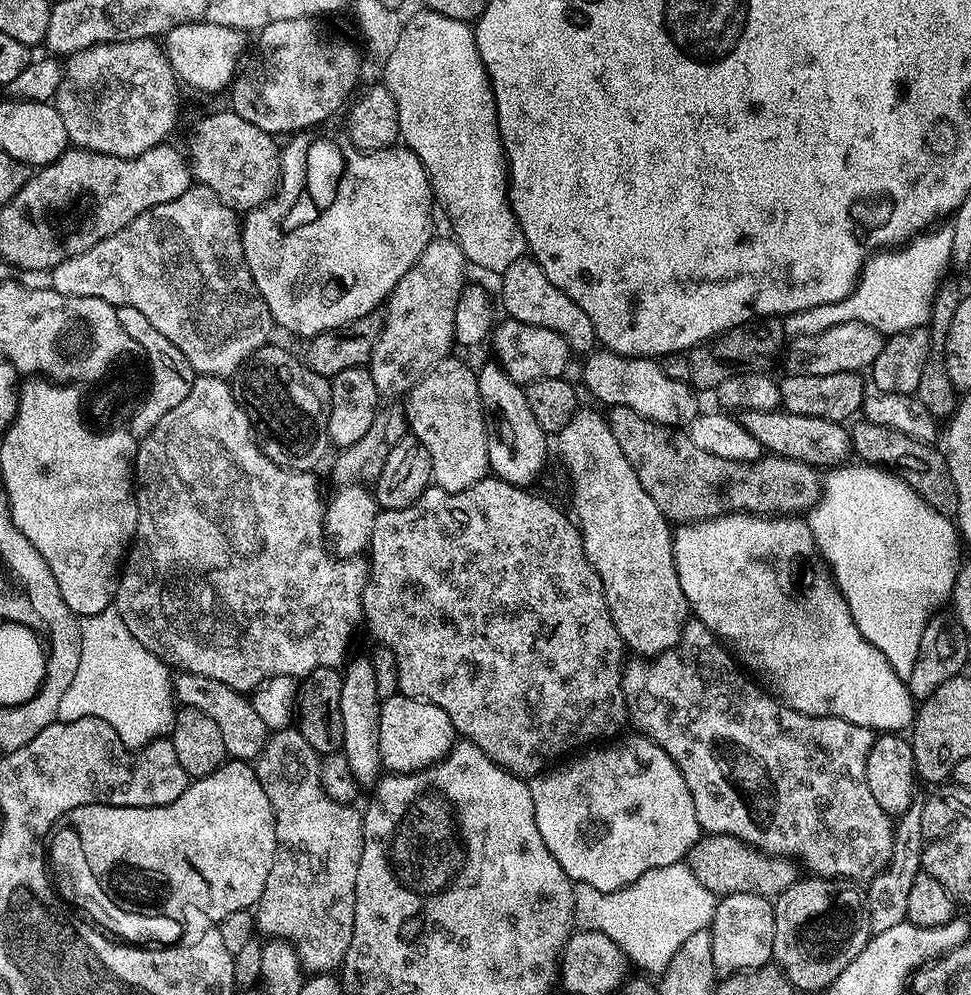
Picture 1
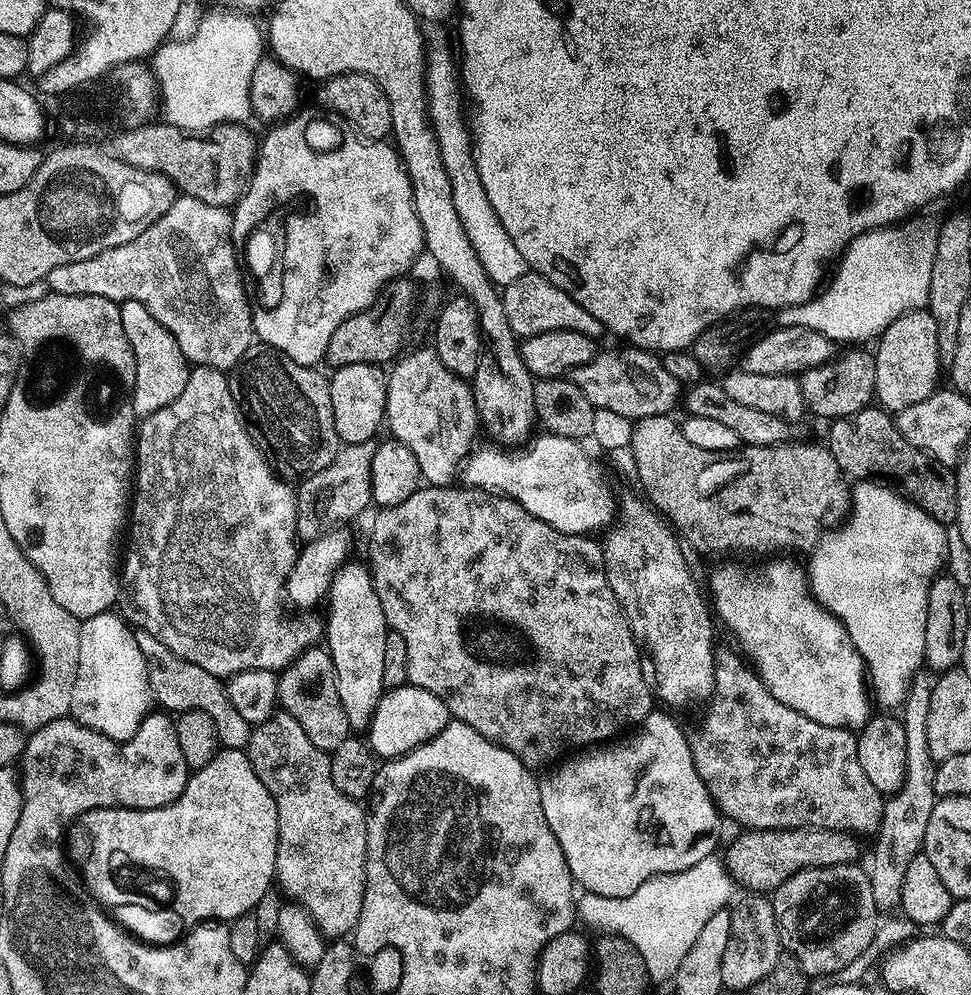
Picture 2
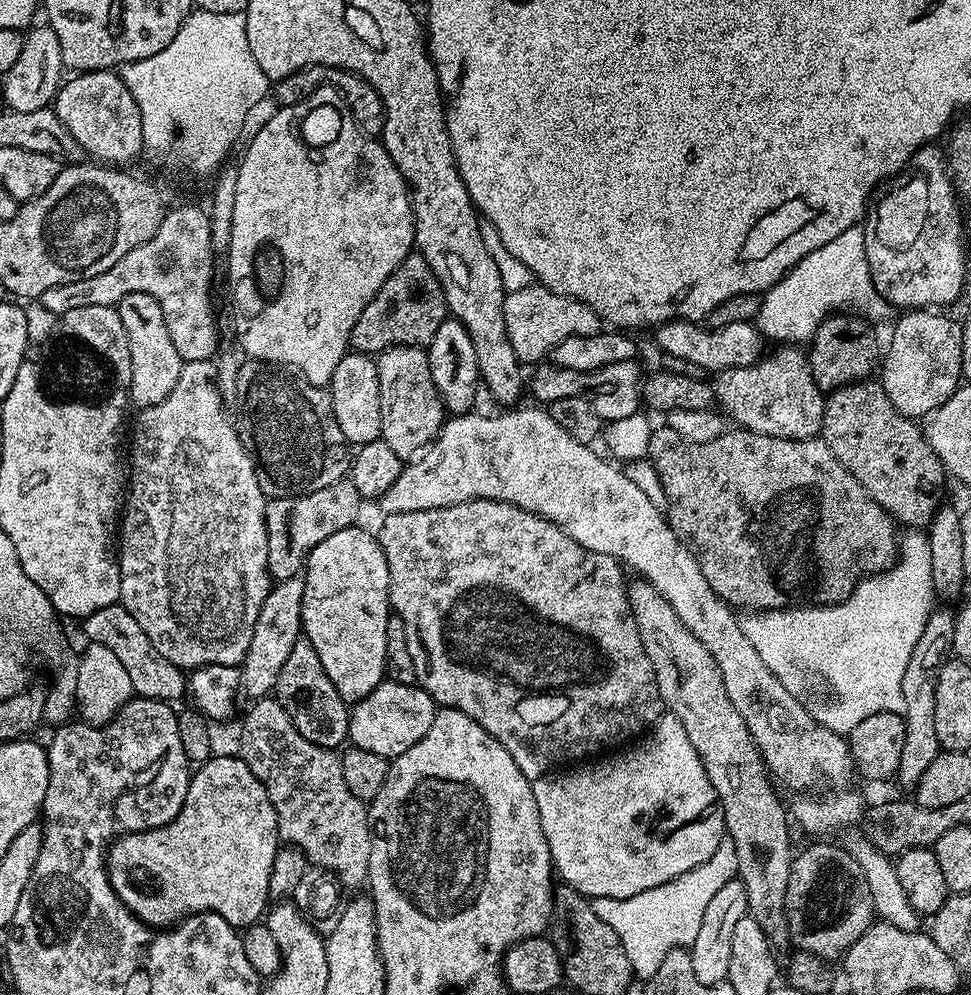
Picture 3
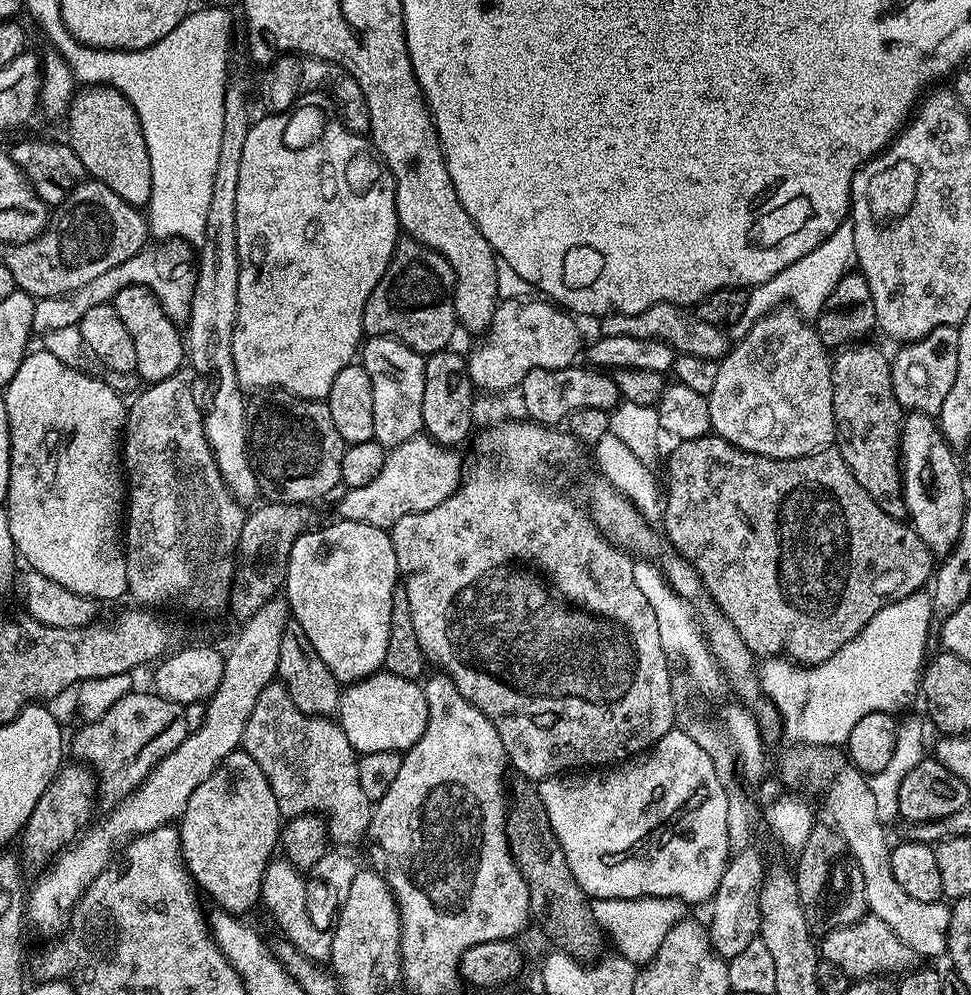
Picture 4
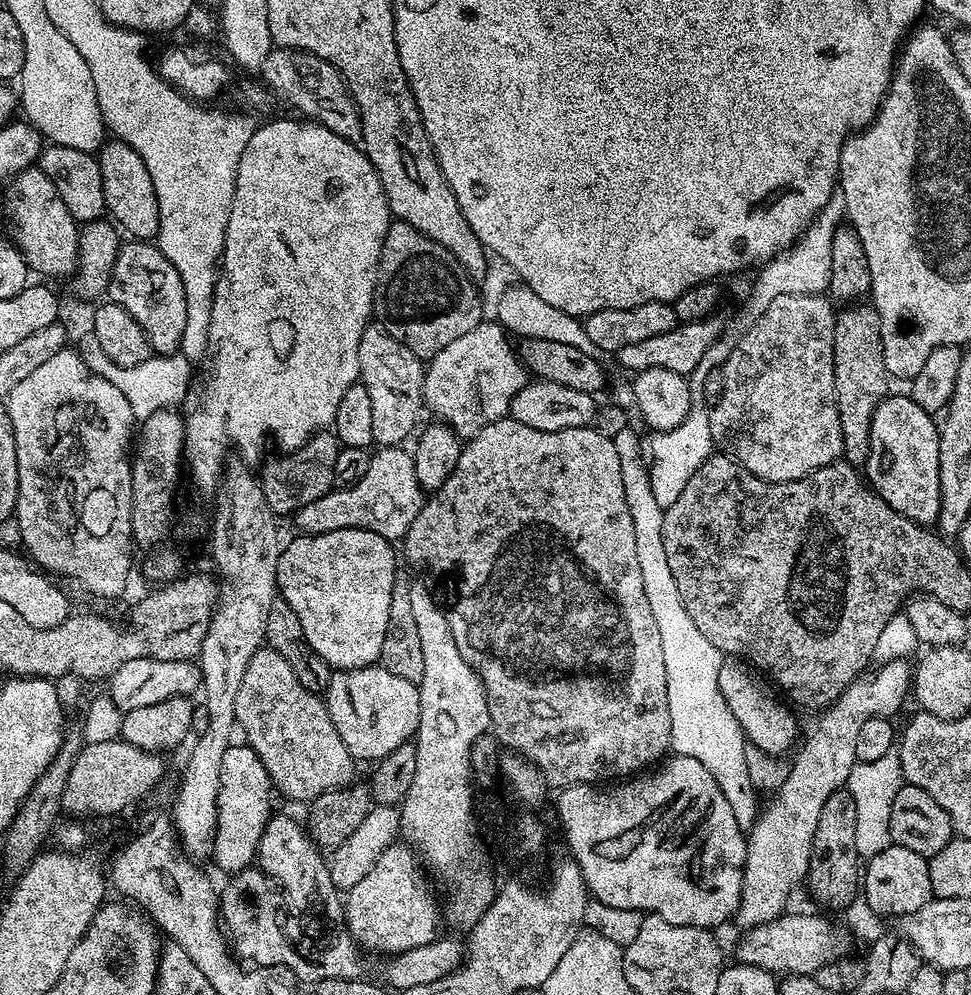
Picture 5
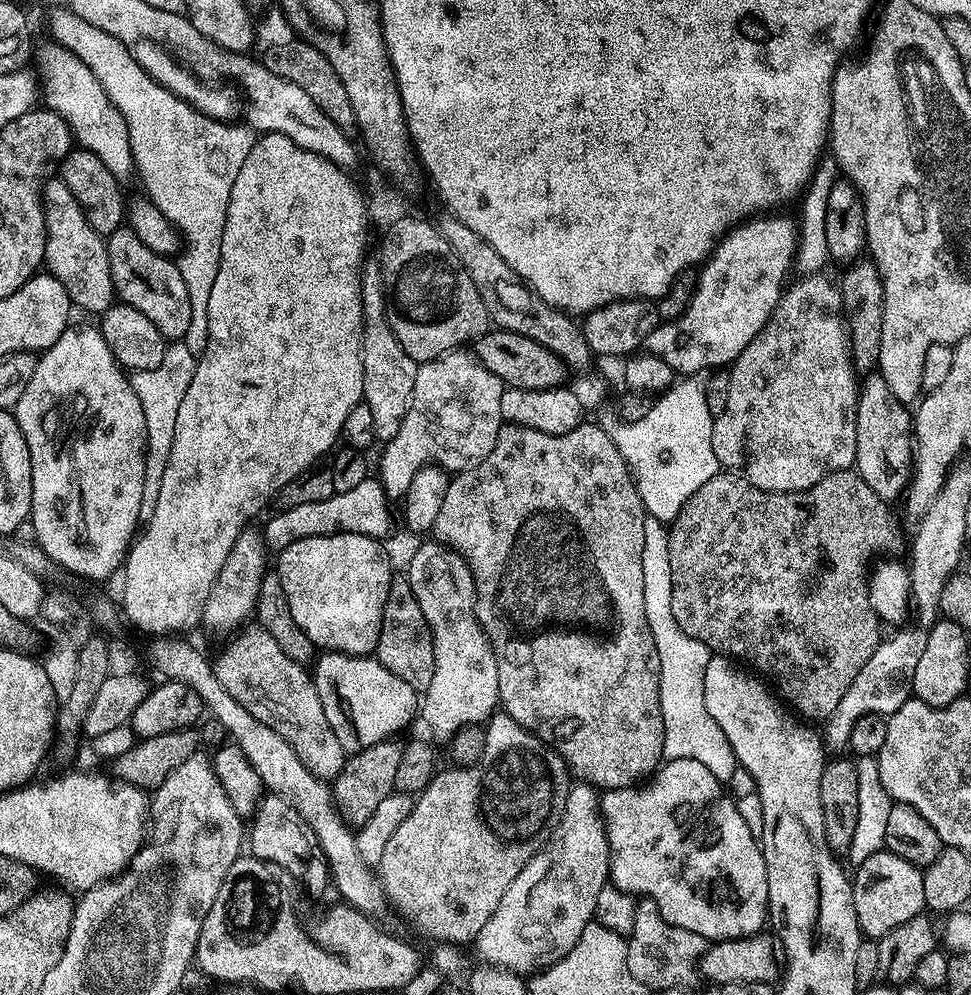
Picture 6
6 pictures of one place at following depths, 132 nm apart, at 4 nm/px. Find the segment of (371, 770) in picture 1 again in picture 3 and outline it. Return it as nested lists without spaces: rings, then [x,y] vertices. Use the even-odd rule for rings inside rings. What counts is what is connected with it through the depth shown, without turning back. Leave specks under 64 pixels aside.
[[[360,526],[338,530],[338,534],[330,534],[330,538],[326,538],[326,542],[318,542],[318,546],[314,546],[314,550],[308,556],[308,563],[303,569],[302,575],[304,577],[304,602],[302,604],[303,635],[314,646],[314,650],[318,650],[318,658],[322,658],[322,666],[326,666],[326,674],[330,674],[330,682],[334,682],[340,697],[349,702],[366,698],[366,694],[374,691],[379,684],[385,683],[386,669],[388,667],[388,659],[386,658],[386,626],[388,625],[388,617],[390,615],[388,563],[384,557],[384,551],[380,548],[379,539],[373,533],[371,536],[370,533],[363,532]]]

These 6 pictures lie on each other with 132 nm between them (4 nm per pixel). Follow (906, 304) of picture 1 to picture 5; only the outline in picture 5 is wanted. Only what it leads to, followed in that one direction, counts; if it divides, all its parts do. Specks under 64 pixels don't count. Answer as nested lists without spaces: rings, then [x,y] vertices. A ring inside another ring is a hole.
[[[833,194],[828,199],[826,206],[816,216],[816,221],[805,230],[804,235],[796,241],[792,247],[787,248],[774,259],[769,260],[767,264],[759,269],[756,276],[756,282],[752,286],[748,297],[744,300],[744,305],[736,312],[736,317],[721,331],[720,337],[715,340],[702,354],[702,362],[698,362],[704,372],[710,374],[723,369],[724,363],[730,358],[734,346],[762,318],[763,312],[770,307],[770,302],[782,294],[824,294],[828,292],[828,283],[830,282],[830,258],[832,257],[832,243],[836,237],[837,228],[845,223],[846,213],[844,210],[844,197],[839,194]]]

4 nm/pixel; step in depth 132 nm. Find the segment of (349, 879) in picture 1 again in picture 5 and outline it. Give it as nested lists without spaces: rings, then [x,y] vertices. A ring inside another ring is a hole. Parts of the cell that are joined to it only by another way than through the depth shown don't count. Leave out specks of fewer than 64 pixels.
[[[261,646],[254,658],[250,658],[246,674],[242,674],[242,686],[238,686],[238,698],[234,698],[234,720],[239,731],[240,728],[244,731],[243,739],[248,747],[258,754],[258,758],[262,758],[262,766],[266,766],[272,787],[279,795],[281,792],[292,800],[311,802],[318,798],[318,794],[335,788],[347,789],[353,783],[354,761],[330,718],[327,703],[317,693],[306,690],[302,682],[298,682],[286,658],[282,658],[282,654],[273,648]]]

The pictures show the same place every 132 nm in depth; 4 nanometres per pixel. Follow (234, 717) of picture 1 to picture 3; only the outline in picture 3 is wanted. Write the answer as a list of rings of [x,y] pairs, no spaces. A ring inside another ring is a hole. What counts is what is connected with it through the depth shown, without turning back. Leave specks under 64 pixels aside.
[[[117,602],[102,610],[94,610],[89,616],[83,617],[84,632],[89,641],[104,644],[126,666],[126,674],[130,674],[133,693],[145,700],[167,700],[177,702],[186,696],[186,676],[180,665],[170,662],[163,652],[156,649],[152,639],[138,626],[138,618],[126,610],[123,603]]]

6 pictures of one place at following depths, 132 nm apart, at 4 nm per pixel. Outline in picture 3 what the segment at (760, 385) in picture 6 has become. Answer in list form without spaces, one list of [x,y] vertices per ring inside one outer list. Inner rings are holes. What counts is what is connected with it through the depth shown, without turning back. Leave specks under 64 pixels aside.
[[[796,346],[781,348],[784,348],[781,352],[762,358],[757,364],[719,373],[714,380],[716,401],[723,415],[741,429],[787,440],[819,437],[825,393],[814,382],[807,355]]]

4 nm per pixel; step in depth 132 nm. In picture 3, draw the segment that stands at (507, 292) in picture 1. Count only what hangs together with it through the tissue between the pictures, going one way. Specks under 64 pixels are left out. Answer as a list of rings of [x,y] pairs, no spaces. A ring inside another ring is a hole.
[[[539,282],[532,283],[529,288],[507,293],[504,298],[504,317],[510,346],[514,346],[514,354],[525,365],[543,361],[551,353],[552,347],[566,338],[598,336],[602,331],[601,318],[593,308],[569,296],[554,294],[554,290],[545,288]]]

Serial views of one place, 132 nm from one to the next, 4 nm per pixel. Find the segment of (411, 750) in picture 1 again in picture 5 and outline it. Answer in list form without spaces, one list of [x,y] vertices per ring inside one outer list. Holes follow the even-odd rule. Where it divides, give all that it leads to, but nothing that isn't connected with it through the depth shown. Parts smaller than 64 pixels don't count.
[[[379,666],[371,668],[350,668],[333,671],[332,680],[326,693],[328,713],[342,738],[346,742],[346,750],[350,750],[353,761],[381,760],[390,750],[398,750],[398,746],[409,743],[416,735],[420,724],[420,689],[417,685],[406,682],[406,678],[398,678],[398,674],[390,674],[390,670]]]

